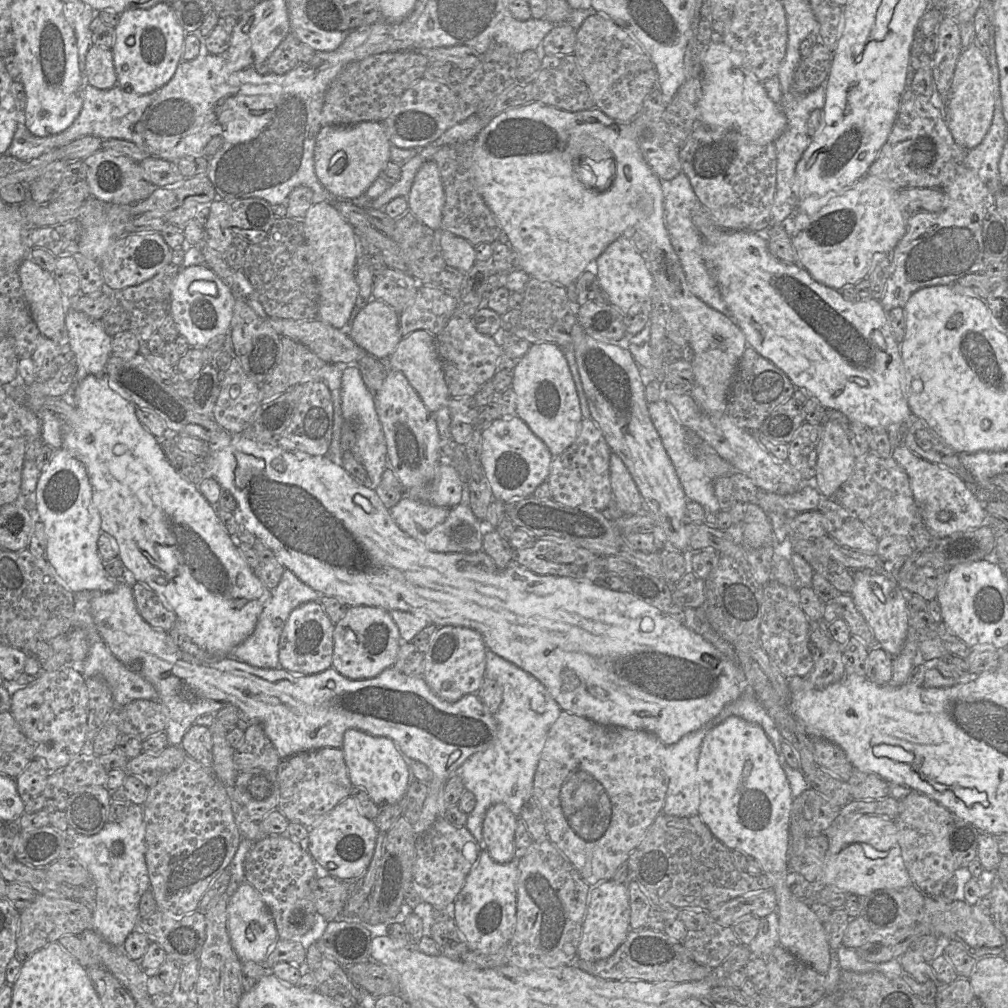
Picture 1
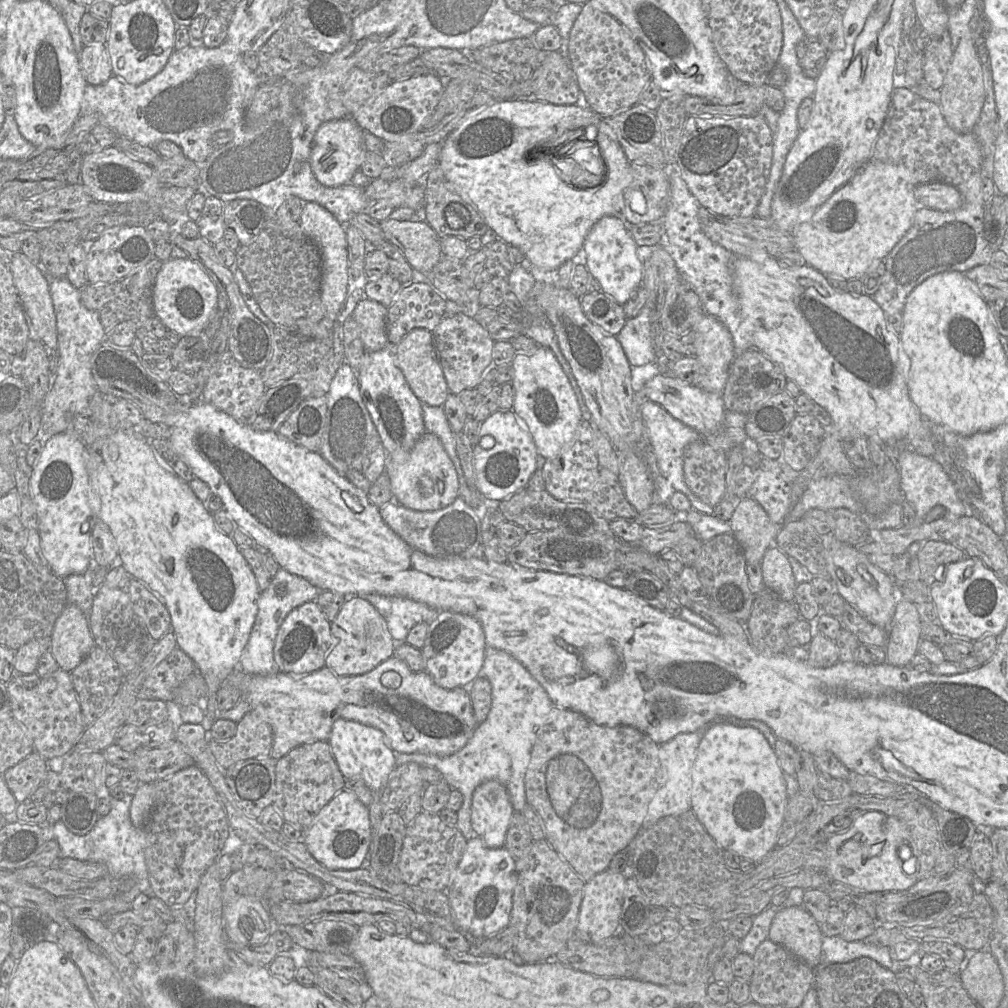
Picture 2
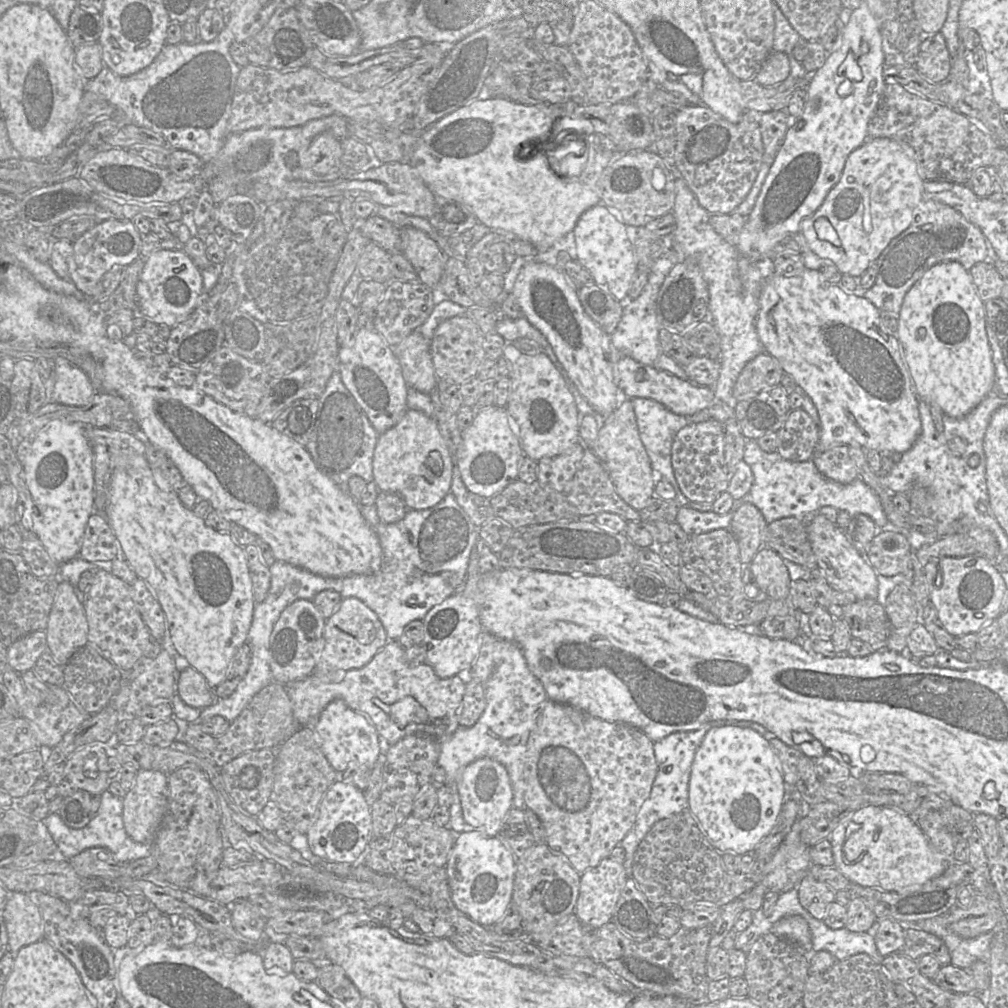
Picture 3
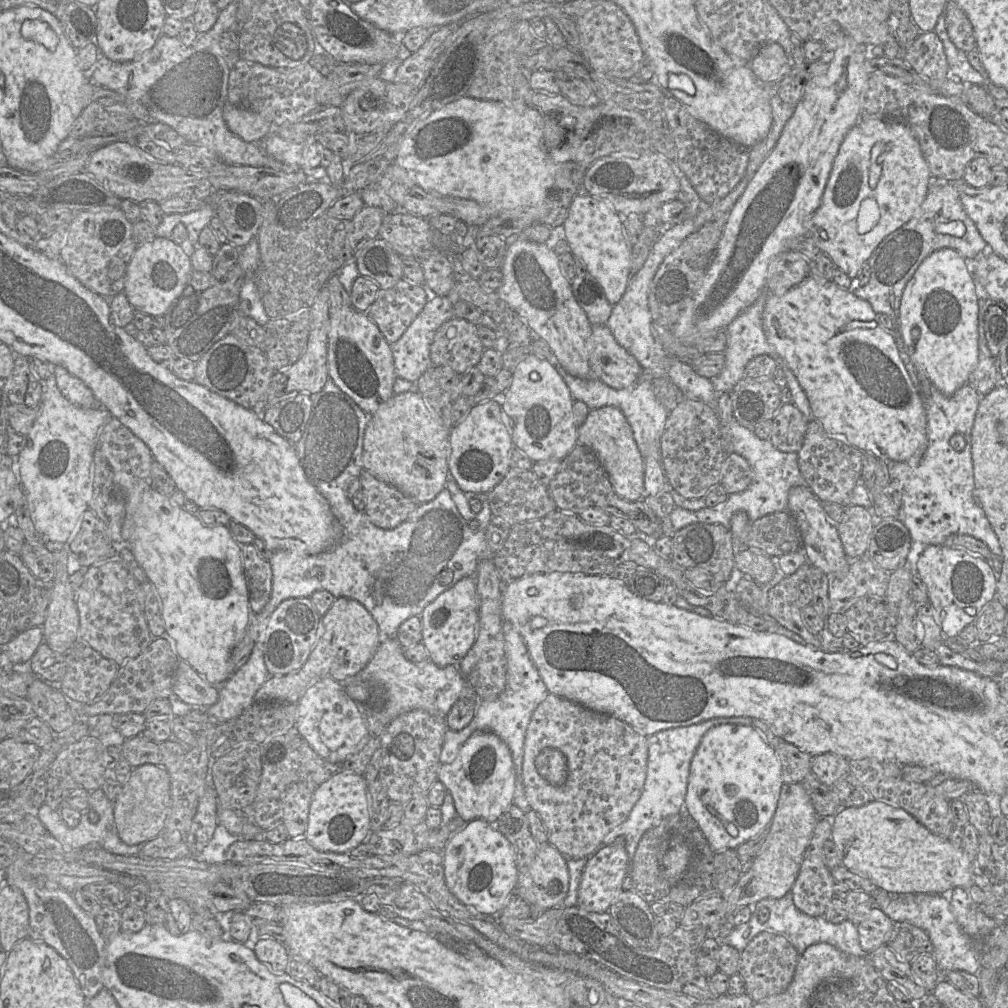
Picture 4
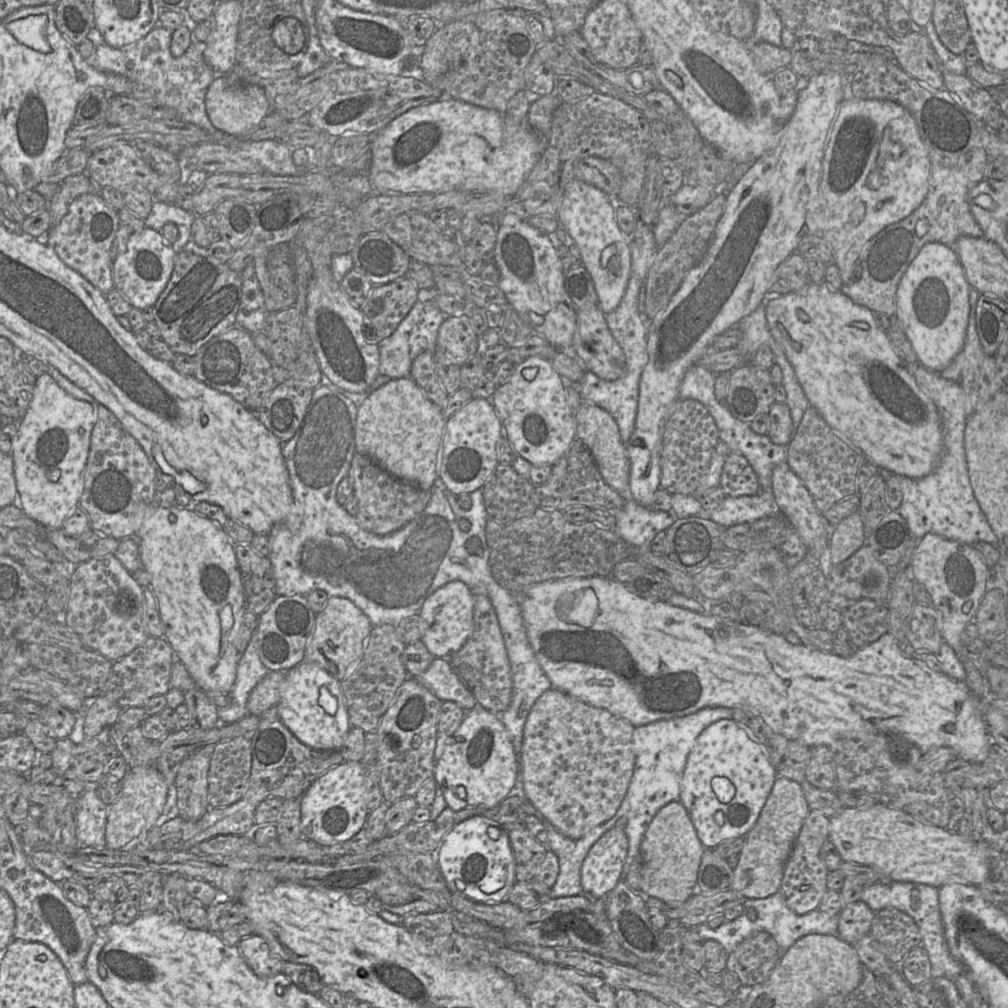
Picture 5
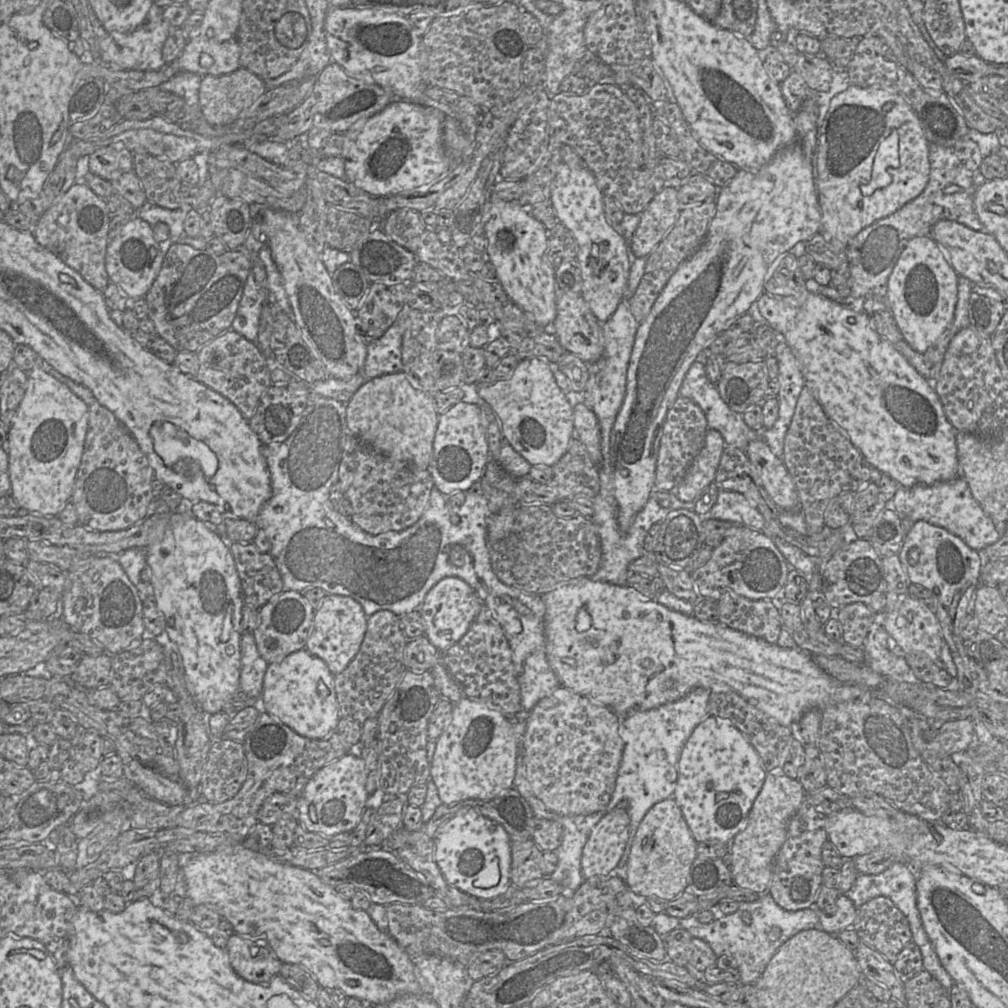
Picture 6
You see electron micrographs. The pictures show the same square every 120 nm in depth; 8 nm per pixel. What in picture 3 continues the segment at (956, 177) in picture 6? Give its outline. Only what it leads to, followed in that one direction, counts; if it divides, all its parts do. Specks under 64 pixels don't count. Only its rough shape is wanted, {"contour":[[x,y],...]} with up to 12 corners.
{"contour":[[923,199],[863,297],[898,318],[932,266],[994,258],[977,226]]}

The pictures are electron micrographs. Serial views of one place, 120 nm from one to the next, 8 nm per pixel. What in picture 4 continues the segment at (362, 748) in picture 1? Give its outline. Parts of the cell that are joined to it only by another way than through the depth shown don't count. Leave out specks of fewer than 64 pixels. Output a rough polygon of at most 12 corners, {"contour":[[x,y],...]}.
{"contour":[[316,682],[294,730],[340,766],[368,743],[362,710],[339,682]]}

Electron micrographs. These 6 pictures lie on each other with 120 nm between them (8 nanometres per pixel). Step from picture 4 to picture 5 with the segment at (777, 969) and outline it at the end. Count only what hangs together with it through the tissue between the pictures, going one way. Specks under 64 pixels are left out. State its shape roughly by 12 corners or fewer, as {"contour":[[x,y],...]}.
{"contour":[[767,932],[729,954],[726,971],[744,990],[762,984],[780,960]]}

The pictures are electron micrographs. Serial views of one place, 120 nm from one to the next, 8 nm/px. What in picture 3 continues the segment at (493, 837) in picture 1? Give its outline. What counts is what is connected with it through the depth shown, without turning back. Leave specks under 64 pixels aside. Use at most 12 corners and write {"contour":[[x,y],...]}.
{"contour":[[479,758],[456,785],[465,822],[498,836],[513,807],[506,768]]}

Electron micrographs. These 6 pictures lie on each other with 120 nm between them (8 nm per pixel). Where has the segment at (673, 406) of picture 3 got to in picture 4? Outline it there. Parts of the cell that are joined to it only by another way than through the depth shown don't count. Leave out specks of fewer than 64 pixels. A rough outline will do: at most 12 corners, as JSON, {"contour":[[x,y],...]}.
{"contour":[[607,325],[593,326],[592,377],[614,389],[642,376]]}

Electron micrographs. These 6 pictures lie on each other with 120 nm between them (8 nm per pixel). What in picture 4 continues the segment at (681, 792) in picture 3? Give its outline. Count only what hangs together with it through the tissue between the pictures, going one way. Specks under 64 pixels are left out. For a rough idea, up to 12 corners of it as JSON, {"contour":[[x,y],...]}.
{"contour":[[718,717],[647,738],[639,800],[603,845],[624,837],[631,860],[665,818],[681,816],[704,733],[751,717]]}

